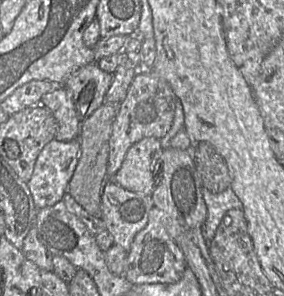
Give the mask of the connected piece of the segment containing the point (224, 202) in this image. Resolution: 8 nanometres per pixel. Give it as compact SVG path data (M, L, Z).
M204 188L203 197L208 213L202 229L208 245L225 214L232 209L242 209L242 203L231 188L217 194Z

